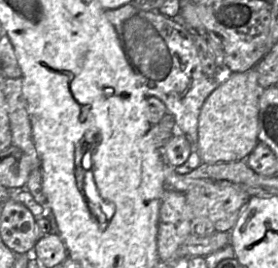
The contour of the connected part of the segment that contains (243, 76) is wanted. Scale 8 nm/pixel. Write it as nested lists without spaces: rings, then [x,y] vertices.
[[[254,68],[245,72],[233,72],[219,85],[203,103],[198,117],[197,153],[203,163],[233,162],[245,160],[253,151],[258,141],[258,100],[261,92],[258,74]]]

